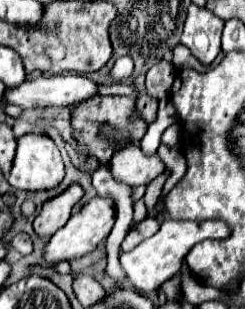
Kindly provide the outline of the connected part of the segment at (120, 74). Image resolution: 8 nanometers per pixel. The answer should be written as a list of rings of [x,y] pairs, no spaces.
[[[119,57],[119,59],[115,61],[115,65],[113,65],[113,69],[109,71],[109,77],[111,77],[115,83],[119,83],[119,81],[123,81],[123,79],[131,79],[133,69],[135,69],[135,65],[133,65],[133,59],[131,59],[131,57]]]

